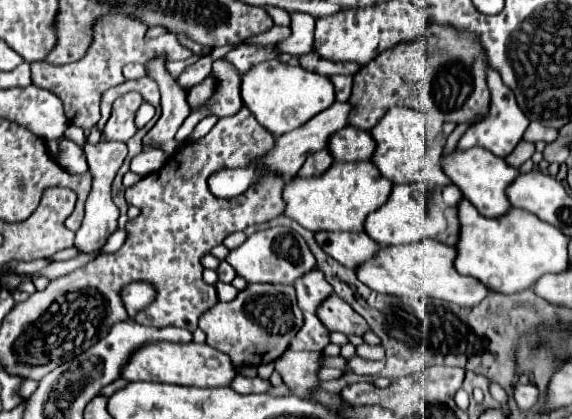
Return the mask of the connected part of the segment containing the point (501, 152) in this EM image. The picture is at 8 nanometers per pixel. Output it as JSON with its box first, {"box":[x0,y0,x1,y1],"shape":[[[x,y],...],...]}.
{"box":[457,69,529,157],"shape":[[[489,69],[487,71],[487,83],[489,83],[489,89],[491,89],[491,107],[489,107],[489,115],[487,119],[471,125],[463,137],[459,139],[457,143],[457,149],[465,151],[465,149],[471,149],[471,147],[483,147],[487,151],[491,151],[493,155],[499,155],[499,157],[505,157],[509,155],[517,143],[523,139],[523,133],[529,125],[529,119],[527,115],[519,109],[517,101],[515,101],[515,95],[511,93],[511,89],[499,79],[499,73],[495,69]]]}

